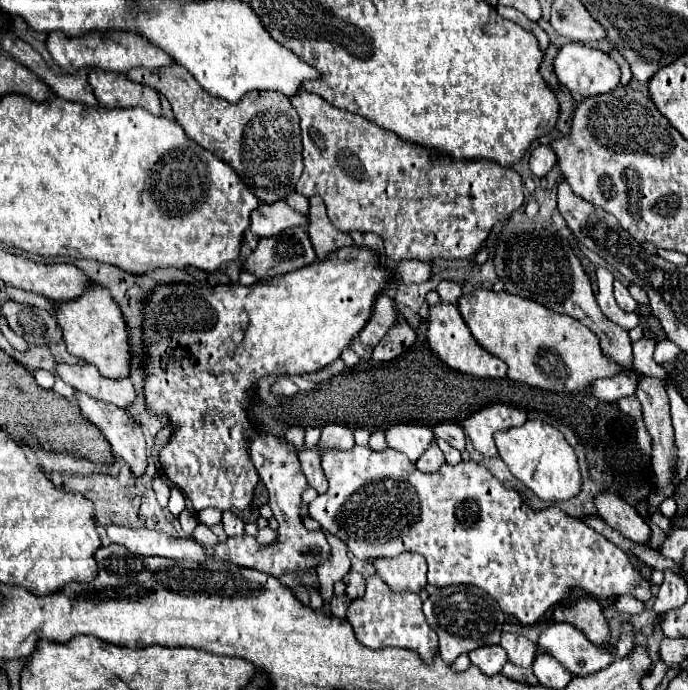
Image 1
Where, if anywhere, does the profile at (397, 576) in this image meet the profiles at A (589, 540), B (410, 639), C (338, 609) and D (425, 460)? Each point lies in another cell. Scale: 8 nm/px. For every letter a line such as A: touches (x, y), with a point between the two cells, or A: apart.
A: touches (409, 551)
B: touches (394, 590)
C: apart
D: apart

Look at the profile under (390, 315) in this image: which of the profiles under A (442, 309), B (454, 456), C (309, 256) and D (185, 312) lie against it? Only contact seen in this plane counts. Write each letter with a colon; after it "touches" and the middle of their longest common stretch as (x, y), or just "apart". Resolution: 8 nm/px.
A: apart
B: apart
C: apart
D: touches (370, 313)

